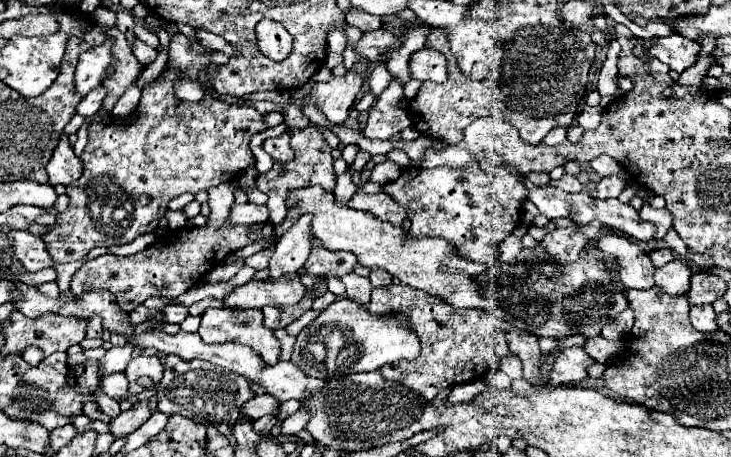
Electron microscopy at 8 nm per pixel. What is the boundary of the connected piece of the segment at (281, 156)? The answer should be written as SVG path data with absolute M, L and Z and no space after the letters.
M285 129L283 135L275 137L275 139L267 139L263 143L263 149L275 159L275 161L281 161L281 163L287 163L293 159L293 149L289 147L289 139L291 139L291 131Z

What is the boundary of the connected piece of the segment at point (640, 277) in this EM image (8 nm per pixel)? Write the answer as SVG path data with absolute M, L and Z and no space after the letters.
M605 235L599 239L597 245L603 253L615 255L619 263L619 275L621 283L627 289L651 289L653 283L653 263L649 255L635 243L631 243L627 237L619 235Z

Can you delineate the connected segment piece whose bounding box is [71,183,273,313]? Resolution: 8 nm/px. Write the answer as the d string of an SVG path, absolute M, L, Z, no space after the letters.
M221 183L217 187L209 189L209 207L211 215L207 219L207 225L203 227L183 227L175 231L163 231L157 235L155 243L147 247L141 253L119 257L119 255L101 255L93 261L87 261L71 279L73 293L81 295L83 291L91 287L107 289L115 295L121 309L127 313L133 311L137 305L141 305L149 297L167 297L175 299L179 293L187 291L193 283L197 283L203 275L213 271L221 261L233 253L243 249L251 243L265 243L273 241L273 225L271 223L257 223L257 225L227 225L225 219L229 217L233 201L235 187L225 187L227 183Z

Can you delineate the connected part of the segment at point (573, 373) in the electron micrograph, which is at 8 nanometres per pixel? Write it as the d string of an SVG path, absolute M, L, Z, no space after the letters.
M569 347L559 353L551 369L549 385L569 385L579 383L587 377L587 367L593 359L583 351L583 347Z

